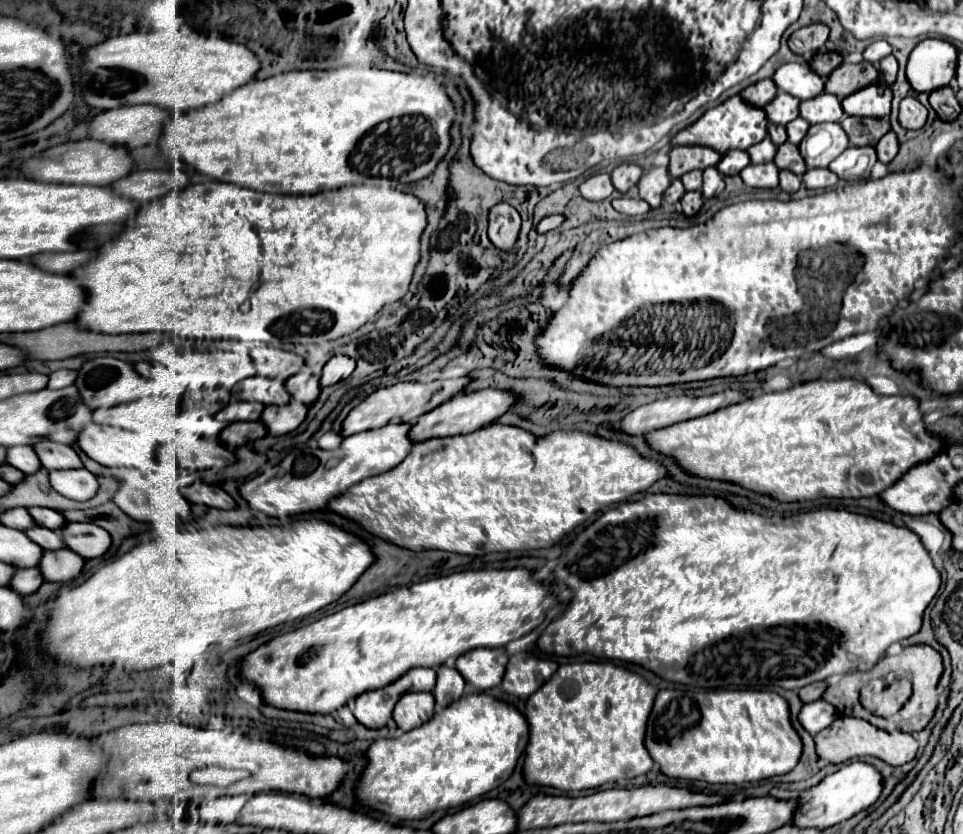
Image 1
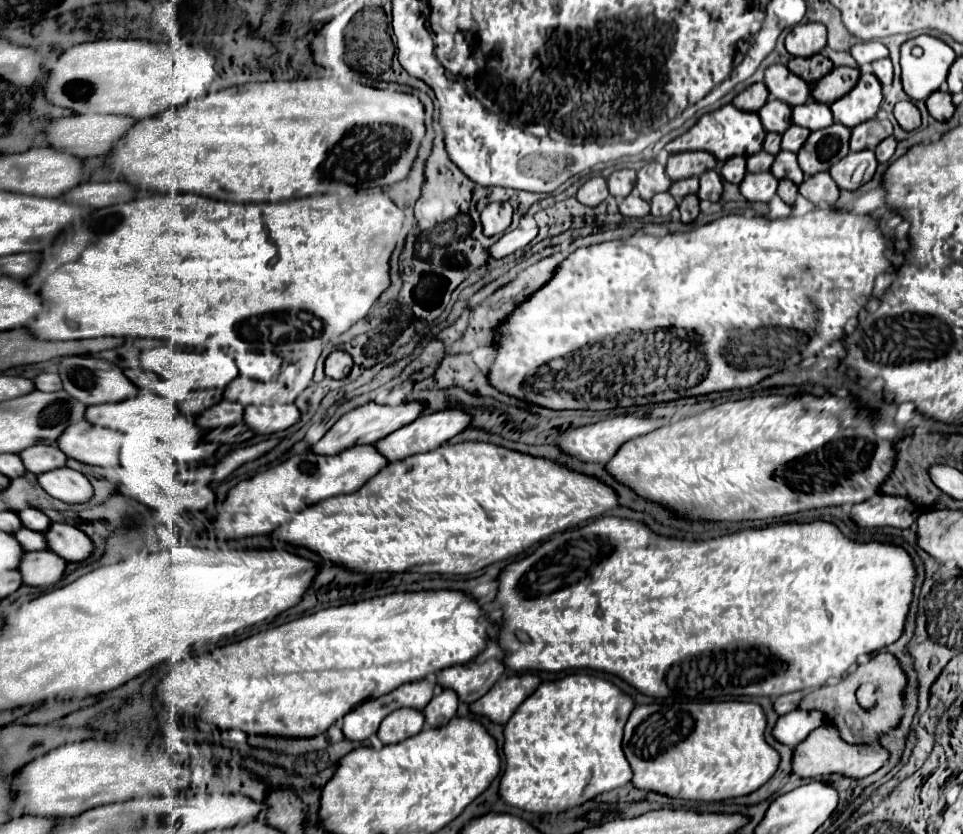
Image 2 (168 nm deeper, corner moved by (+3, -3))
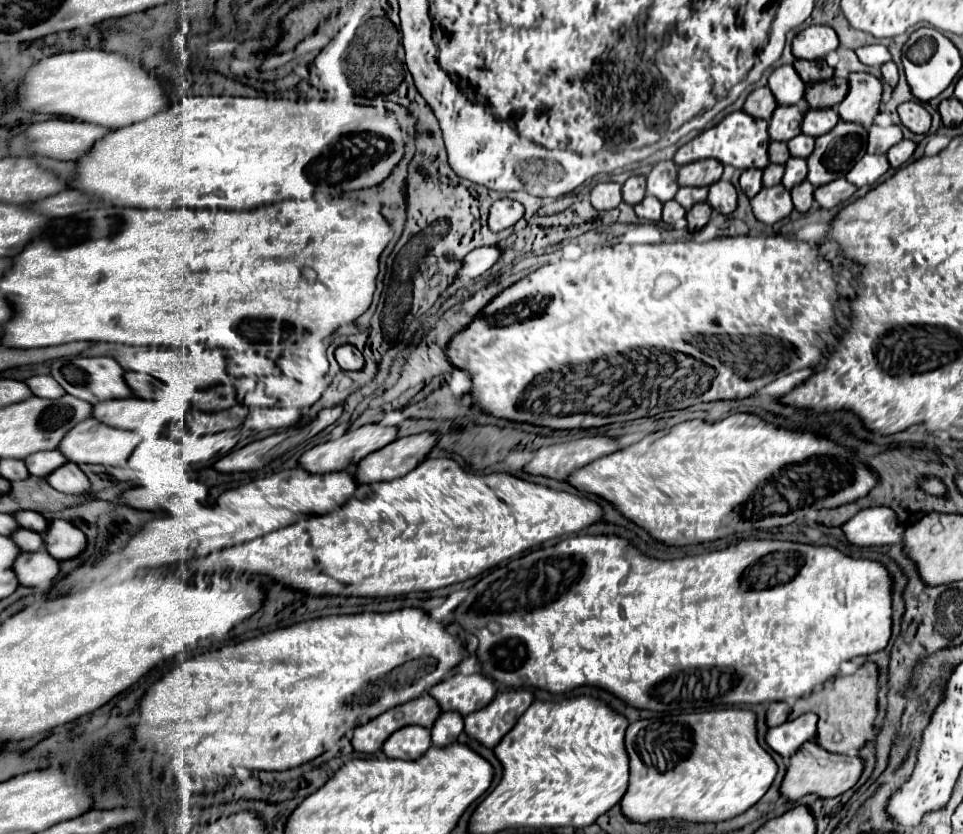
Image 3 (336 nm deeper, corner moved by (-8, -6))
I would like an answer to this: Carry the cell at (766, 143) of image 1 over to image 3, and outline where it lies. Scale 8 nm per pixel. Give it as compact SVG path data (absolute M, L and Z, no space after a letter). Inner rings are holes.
M773 163L767 165L767 167L763 169L763 185L765 185L765 187L773 187L773 185L781 183L783 173L785 173L785 167L783 167L783 165L773 165Z

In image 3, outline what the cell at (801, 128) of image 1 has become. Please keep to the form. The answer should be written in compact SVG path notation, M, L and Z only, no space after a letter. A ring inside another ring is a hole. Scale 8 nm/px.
M797 135L797 137L793 137L793 139L787 143L791 155L793 155L793 157L803 157L803 159L811 155L813 145L815 145L815 139L809 137L809 135Z

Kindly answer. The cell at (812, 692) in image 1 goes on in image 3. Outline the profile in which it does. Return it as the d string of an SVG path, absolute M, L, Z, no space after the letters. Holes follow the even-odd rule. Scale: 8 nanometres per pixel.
M785 701L771 703L767 707L767 715L765 715L767 717L767 727L777 727L777 725L785 723L787 717L789 717L789 713L791 713L791 707Z

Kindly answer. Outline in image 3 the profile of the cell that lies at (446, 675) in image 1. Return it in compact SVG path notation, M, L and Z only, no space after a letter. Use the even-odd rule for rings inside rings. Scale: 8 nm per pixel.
M447 711L441 713L441 717L437 717L431 729L431 741L435 747L447 747L455 743L461 733L463 733L463 717L459 717L453 711Z

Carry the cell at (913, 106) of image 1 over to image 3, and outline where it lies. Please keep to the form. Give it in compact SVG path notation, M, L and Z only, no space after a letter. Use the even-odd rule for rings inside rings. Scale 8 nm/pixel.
M907 101L899 105L899 119L901 123L913 131L913 133L927 133L931 127L931 115L927 113L927 109L923 105L919 105L917 101Z

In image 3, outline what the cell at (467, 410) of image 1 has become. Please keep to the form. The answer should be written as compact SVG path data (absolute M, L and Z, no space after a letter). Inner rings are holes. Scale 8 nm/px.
M419 433L397 439L361 459L353 471L353 477L357 477L357 485L397 479L419 465L423 457L433 449L435 441L437 437L433 433Z

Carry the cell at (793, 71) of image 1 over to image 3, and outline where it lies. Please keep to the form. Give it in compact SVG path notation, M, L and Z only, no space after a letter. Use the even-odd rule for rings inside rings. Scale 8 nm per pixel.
M781 65L769 75L769 89L779 105L797 105L805 95L805 83L793 65Z

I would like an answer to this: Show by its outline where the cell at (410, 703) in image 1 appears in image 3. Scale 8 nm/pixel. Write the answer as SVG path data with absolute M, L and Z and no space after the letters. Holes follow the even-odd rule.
M409 725L395 731L383 745L389 759L419 759L431 747L431 731L419 725Z

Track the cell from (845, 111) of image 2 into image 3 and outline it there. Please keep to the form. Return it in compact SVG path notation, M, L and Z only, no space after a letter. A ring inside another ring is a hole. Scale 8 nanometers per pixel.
M851 73L847 81L849 93L837 105L837 113L843 121L853 121L869 127L873 123L873 117L879 113L883 85L869 73Z

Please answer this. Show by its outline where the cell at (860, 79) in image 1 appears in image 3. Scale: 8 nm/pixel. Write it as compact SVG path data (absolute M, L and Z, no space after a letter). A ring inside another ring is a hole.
M831 77L819 83L813 83L805 89L805 101L813 109L825 109L825 107L835 107L845 99L845 93L849 91L847 79L841 77Z

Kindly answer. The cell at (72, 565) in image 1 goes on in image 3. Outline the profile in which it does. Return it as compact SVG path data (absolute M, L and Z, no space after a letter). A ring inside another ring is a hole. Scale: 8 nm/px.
M39 549L37 553L19 553L11 569L17 573L17 579L19 579L21 585L25 585L25 587L39 587L39 589L49 589L51 583L53 583L53 579L55 579L57 573L59 573L59 563L57 563L53 557L49 557L49 553L47 553L45 549Z

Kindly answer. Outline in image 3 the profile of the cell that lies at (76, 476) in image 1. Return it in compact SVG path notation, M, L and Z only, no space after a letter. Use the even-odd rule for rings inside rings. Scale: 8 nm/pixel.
M75 463L61 465L61 469L53 471L47 477L47 483L51 487L55 487L57 491L61 491L61 493L81 495L81 493L89 491L89 479L87 479L87 475Z

